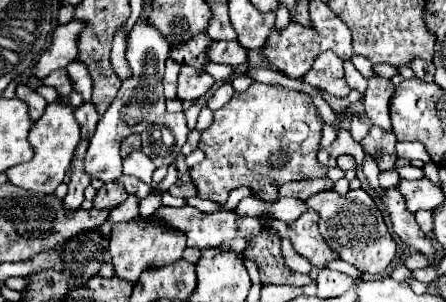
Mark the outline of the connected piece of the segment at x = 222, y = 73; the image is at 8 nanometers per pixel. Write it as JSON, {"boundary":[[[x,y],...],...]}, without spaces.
{"boundary":[[[208,62],[206,64],[206,72],[211,74],[215,80],[227,80],[228,77],[233,73],[232,66],[225,66],[222,64],[216,64]]]}

